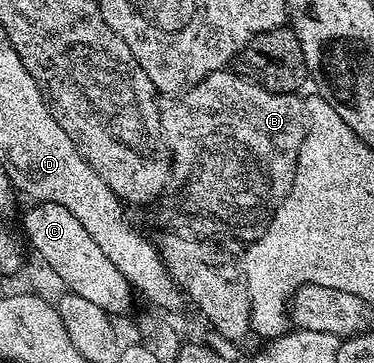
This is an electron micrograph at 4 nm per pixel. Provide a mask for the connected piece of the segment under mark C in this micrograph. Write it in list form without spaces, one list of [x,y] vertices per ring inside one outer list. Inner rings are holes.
[[[38,202],[32,205],[23,218],[23,230],[38,253],[38,259],[50,266],[64,281],[68,291],[77,296],[84,297],[85,300],[92,301],[107,314],[118,316],[122,310],[127,309],[131,304],[131,296],[133,297],[133,289],[127,278],[114,267],[113,262],[109,260],[105,252],[102,251],[96,243],[94,243],[93,236],[82,227],[77,216],[73,212],[69,212],[67,208],[61,204],[53,204],[52,202]]]

